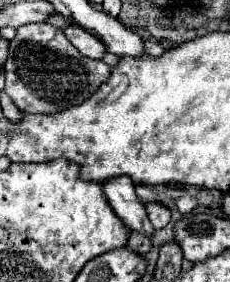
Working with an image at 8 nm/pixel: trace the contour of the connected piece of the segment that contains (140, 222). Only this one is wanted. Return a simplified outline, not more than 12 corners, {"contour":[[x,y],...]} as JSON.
{"contour":[[131,177],[105,181],[113,211],[131,231],[155,233]]}

